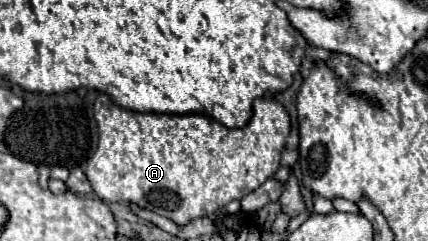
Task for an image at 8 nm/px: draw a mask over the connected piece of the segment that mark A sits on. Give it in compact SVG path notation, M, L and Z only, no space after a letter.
M108 95L96 97L94 119L98 123L98 147L84 169L94 193L106 203L138 203L140 207L164 215L178 225L212 215L230 201L246 197L246 193L270 179L280 167L280 155L290 133L290 117L286 109L270 97L262 97L254 103L254 115L242 129L228 129L218 121L206 119L204 115L128 111L114 107Z

